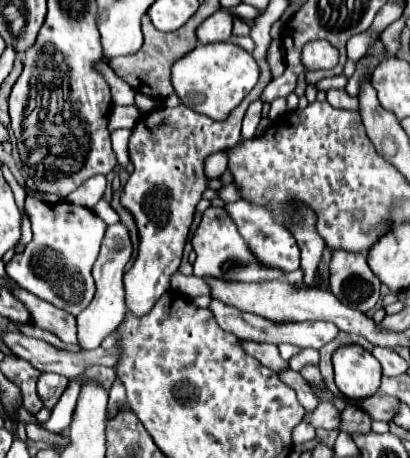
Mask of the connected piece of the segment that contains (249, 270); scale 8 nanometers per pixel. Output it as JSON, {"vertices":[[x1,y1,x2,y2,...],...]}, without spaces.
{"vertices":[[207,208,201,216,199,228,193,234,193,248,197,252,197,260,193,264,193,274,195,276,215,276,215,278,223,278,223,280,235,280,235,282,257,282,257,280,269,280,269,278,279,278,283,272,279,270,267,270,263,268,253,254,249,252,249,248,245,248,245,242,241,238,241,234,237,232,237,226,233,224,233,220,225,214,223,208]]}

